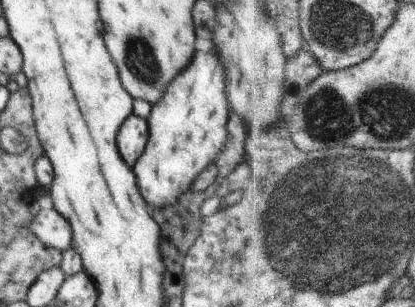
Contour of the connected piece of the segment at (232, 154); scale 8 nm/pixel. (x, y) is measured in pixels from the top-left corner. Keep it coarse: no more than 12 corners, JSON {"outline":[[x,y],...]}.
{"outline":[[230,111],[215,186],[244,160],[244,120]]}

